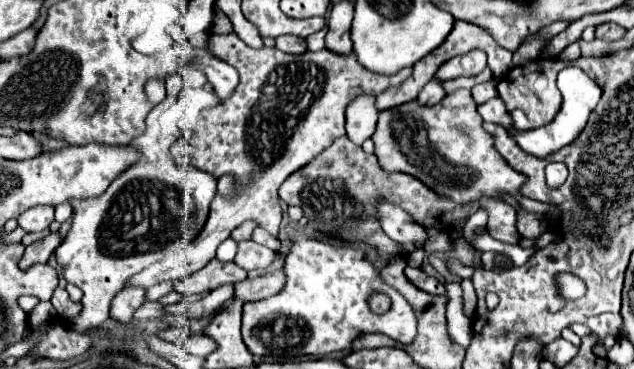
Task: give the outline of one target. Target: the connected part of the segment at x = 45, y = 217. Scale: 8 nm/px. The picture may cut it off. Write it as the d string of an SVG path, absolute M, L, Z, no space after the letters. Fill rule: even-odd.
M34 206L18 216L18 226L24 232L42 232L54 222L52 206Z

